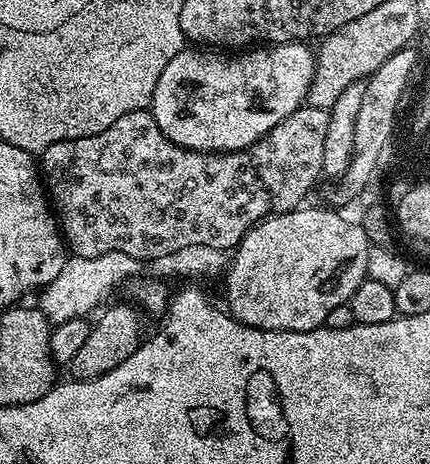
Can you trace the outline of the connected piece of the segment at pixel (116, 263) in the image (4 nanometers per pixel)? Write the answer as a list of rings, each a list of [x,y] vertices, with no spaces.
[[[114,249],[107,255],[98,257],[70,256],[63,263],[63,271],[59,271],[59,275],[55,275],[55,279],[51,279],[51,283],[40,290],[39,308],[54,326],[63,324],[67,320],[84,318],[116,285],[123,284],[140,269],[143,269],[142,262]]]

